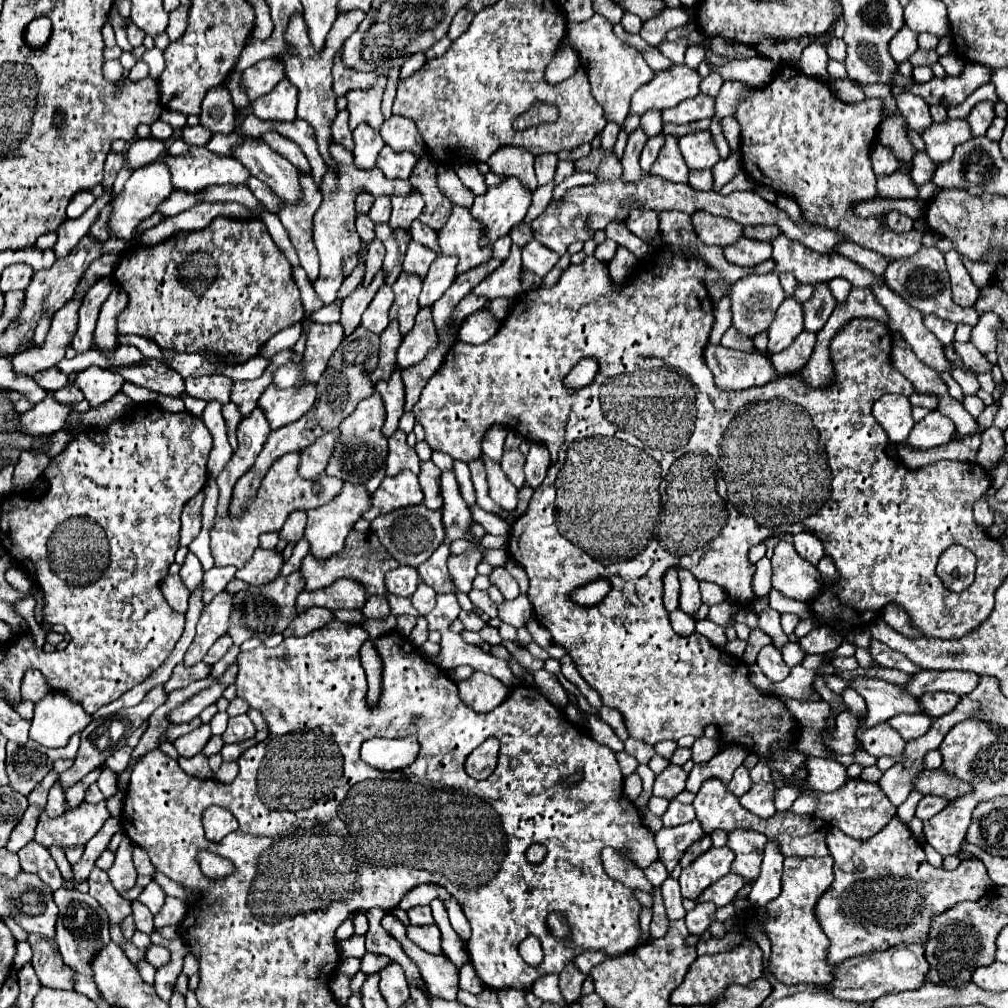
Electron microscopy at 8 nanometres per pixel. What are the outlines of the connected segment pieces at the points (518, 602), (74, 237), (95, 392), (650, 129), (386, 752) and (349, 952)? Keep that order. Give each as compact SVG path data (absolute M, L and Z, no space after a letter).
M519 595L517 599L513 601L503 601L501 607L497 607L499 611L499 619L503 623L509 623L513 625L515 629L527 625L531 619L535 619L535 613L533 613L533 607L531 607L531 601L527 595Z
M103 189L101 197L97 197L95 203L93 203L81 217L77 217L77 219L65 219L65 221L59 225L59 229L57 229L59 239L57 239L55 247L53 247L57 257L69 255L69 251L89 233L91 225L93 225L95 219L99 217L101 209L111 201L111 197L113 197L111 189Z
M89 367L77 373L75 385L83 391L89 407L99 407L111 401L123 387L125 379L113 371L99 371L99 367Z
M647 111L643 117L641 117L641 129L647 137L655 137L661 133L661 127L663 127L663 121L661 121L661 113L659 111Z
M415 737L403 739L369 739L361 747L361 759L375 769L399 771L415 761L419 753L419 743Z
M353 935L351 939L341 941L339 951L343 957L363 957L365 955L365 937Z

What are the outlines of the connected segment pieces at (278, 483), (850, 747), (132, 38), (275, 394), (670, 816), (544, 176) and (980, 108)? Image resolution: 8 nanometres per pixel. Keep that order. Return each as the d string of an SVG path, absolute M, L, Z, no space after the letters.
M289 453L289 455L279 457L271 465L269 473L263 477L255 499L245 507L245 511L239 517L233 517L229 510L225 517L231 521L223 521L223 517L219 515L215 517L215 523L209 531L211 555L215 559L215 567L227 567L227 565L243 567L243 563L247 563L247 559L259 547L259 535L269 533L269 531L281 531L289 513L321 507L329 503L343 487L341 479L327 477L327 475L321 475L321 479L315 479L315 481L303 479L297 473L297 467L299 467L299 453Z
M845 711L845 713L839 713L837 719L835 719L837 727L831 735L823 733L823 739L827 743L829 749L837 751L837 753L855 753L857 751L857 739L855 739L855 727L859 723L859 717Z
M129 23L127 33L129 33L129 43L131 43L133 47L139 47L139 45L143 43L143 39L145 39L145 31L141 31L135 23Z
M299 379L295 383L299 389L277 389L269 385L257 401L257 407L265 413L271 429L281 429L307 413L315 401L315 385Z
M673 799L661 819L663 819L663 825L667 825L667 827L683 825L683 823L689 823L695 819L695 809L693 809L693 805L683 805Z
M554 153L543 154L536 157L534 169L539 186L543 186L553 180L558 161L558 156Z
M981 101L973 107L971 115L967 117L969 125L971 125L971 133L975 137L979 135L985 135L985 131L989 129L991 121L995 119L995 103L987 103L987 101Z

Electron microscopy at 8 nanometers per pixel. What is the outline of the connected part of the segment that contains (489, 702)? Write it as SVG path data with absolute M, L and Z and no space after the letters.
M475 671L471 677L459 681L457 687L459 687L461 699L469 707L473 707L477 713L487 713L487 711L495 709L509 695L509 687L505 687L493 675L479 673L479 671Z

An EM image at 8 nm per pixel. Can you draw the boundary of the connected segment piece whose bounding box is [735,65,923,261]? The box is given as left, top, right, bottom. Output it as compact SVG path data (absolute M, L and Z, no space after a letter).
M781 65L775 79L765 85L763 89L751 89L747 95L737 103L735 119L741 125L741 159L743 171L759 185L771 187L777 193L793 197L805 219L811 223L827 223L827 227L835 227L843 231L847 239L855 241L865 249L873 249L885 255L889 261L903 259L915 255L921 247L919 231L912 229L908 233L893 233L883 225L883 217L867 217L861 219L853 213L853 205L877 199L877 177L871 171L871 143L875 143L877 127L883 121L883 101L881 99L865 99L855 105L847 105L831 91L829 83L817 81L799 73L793 65Z

